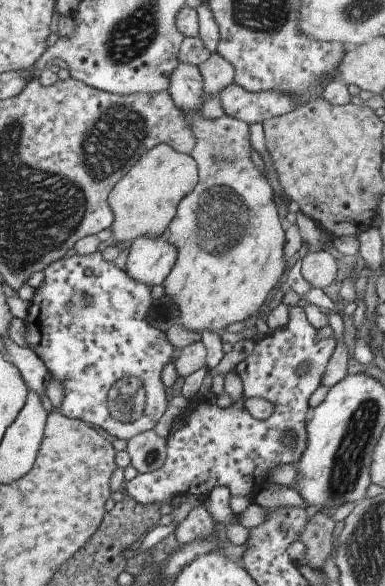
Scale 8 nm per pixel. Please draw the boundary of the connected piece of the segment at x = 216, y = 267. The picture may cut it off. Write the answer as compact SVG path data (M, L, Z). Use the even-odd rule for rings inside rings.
M178 63L174 67L168 77L167 92L194 135L194 147L190 156L196 163L197 180L192 191L177 205L177 211L167 226L166 241L176 249L176 259L161 283L162 295L169 296L177 305L178 325L182 325L183 329L193 333L208 330L220 337L226 326L258 313L268 293L278 283L284 271L282 249L285 231L278 221L270 184L250 159L248 124L226 115L212 121L200 117L205 93L202 91L200 72L192 63Z

